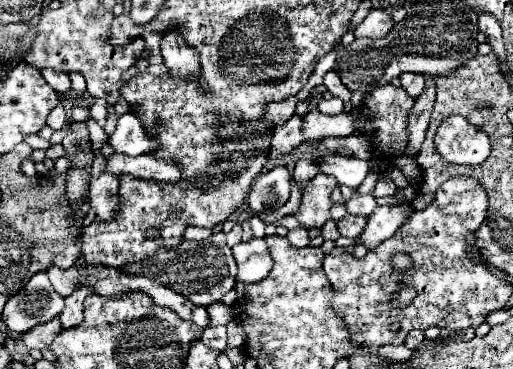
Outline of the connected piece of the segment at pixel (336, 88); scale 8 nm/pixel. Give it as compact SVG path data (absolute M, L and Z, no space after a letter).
M334 70L326 72L326 76L324 76L324 86L326 86L326 90L328 90L332 96L338 96L338 98L342 98L344 102L350 102L352 92L340 82L340 78L338 78L338 74L336 74Z

